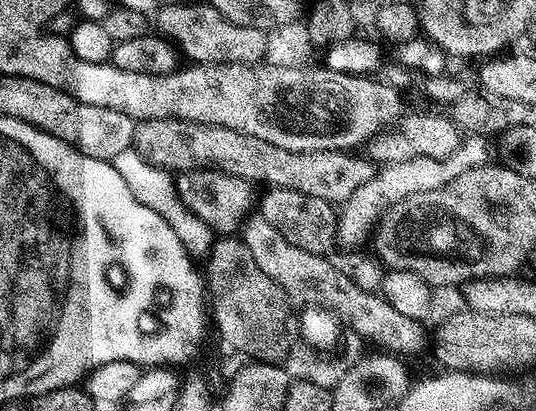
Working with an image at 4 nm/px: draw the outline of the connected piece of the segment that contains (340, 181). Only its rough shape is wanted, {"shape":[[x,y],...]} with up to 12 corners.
{"shape":[[180,118],[137,129],[171,174],[214,168],[343,204],[377,173],[348,150],[292,151]]}

